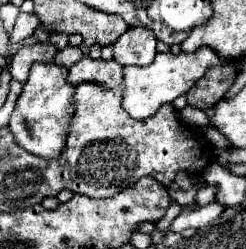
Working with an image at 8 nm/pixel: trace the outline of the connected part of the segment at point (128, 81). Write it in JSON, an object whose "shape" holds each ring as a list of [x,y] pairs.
{"shape":[[[196,50],[196,54],[156,54],[154,62],[150,66],[126,66],[124,68],[124,110],[136,118],[136,120],[144,120],[148,116],[152,116],[162,104],[166,102],[174,102],[178,96],[186,94],[198,78],[204,76],[206,70],[216,68],[216,66],[226,66],[226,62],[220,62],[220,58],[216,58],[216,54],[212,54],[212,50]]]}

